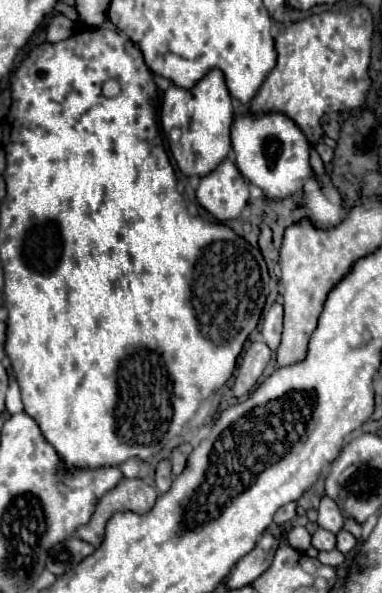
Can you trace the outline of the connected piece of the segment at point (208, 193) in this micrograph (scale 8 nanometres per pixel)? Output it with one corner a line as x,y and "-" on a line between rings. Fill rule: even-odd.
224,160
210,174
202,176
196,190
198,202
220,222
238,218
248,202
248,182
232,160

